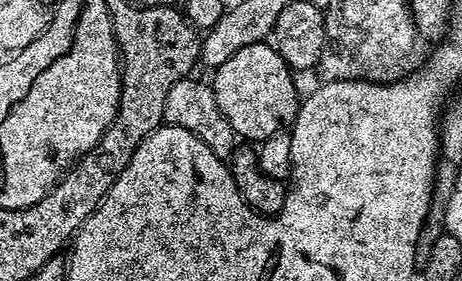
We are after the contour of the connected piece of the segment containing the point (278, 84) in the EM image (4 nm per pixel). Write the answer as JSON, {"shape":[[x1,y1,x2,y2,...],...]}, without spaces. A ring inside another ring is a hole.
{"shape":[[269,43,249,44,244,50,236,50,228,62,213,69,212,87,216,106,228,118,235,137,246,142,261,142,277,132,289,129,298,117,300,95,294,85,295,73,280,58,278,51]]}

